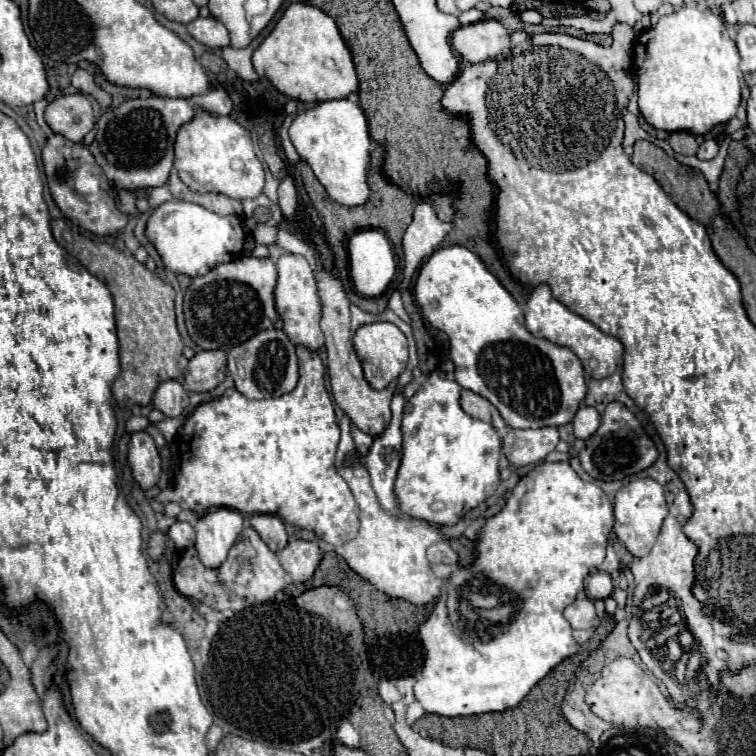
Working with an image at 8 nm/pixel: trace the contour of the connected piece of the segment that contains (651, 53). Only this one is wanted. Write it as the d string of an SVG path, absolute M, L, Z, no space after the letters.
M681 7L671 15L663 15L659 23L643 31L635 39L633 47L633 67L637 75L639 111L649 125L669 133L687 131L693 135L703 135L715 125L727 123L735 117L741 103L741 83L743 71L739 67L739 53L735 41L729 37L723 17L711 9Z

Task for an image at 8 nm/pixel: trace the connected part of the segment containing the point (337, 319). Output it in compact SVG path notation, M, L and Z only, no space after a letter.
M321 263L317 265L317 289L323 305L323 319L321 319L321 331L325 335L325 349L327 349L327 369L329 369L329 381L331 381L331 393L335 403L349 415L353 425L361 429L363 433L371 437L379 437L387 423L391 421L391 397L393 391L387 387L383 391L375 391L363 375L361 361L355 355L353 343L351 343L351 329L349 329L349 299L343 291L341 281L335 273L327 273Z

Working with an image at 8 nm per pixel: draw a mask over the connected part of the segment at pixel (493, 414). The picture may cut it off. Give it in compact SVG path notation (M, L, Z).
M463 391L461 393L461 407L467 415L471 415L473 419L479 419L479 421L487 421L491 423L495 429L503 429L505 427L505 421L501 419L499 411L487 401L483 399L481 395L475 395L471 391Z

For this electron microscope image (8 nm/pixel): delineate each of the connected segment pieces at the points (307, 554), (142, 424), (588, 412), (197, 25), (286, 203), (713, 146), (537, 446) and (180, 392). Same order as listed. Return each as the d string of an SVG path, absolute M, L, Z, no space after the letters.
M289 541L287 547L279 553L283 569L289 573L291 583L305 582L321 561L321 551L313 541Z
M134 416L129 419L126 425L126 431L130 434L137 431L143 431L149 425L149 420L147 417Z
M581 405L579 411L577 411L577 415L575 415L575 419L573 419L573 435L577 439L585 441L585 439L589 439L597 431L599 423L601 423L599 413L593 407Z
M197 17L187 25L187 31L191 37L207 45L209 49L221 49L229 45L229 33L225 25L215 17Z
M291 177L283 179L279 185L279 207L285 215L285 219L295 217L295 213L297 213L297 189L295 189Z
M705 139L701 145L699 145L699 151L697 151L697 157L699 159L713 159L719 151L719 145L713 141L713 139Z
M555 427L541 429L509 429L503 439L503 455L517 469L543 461L559 443L559 431Z
M169 379L159 383L153 395L153 407L163 411L165 417L179 417L187 405L189 405L189 395L179 381Z

